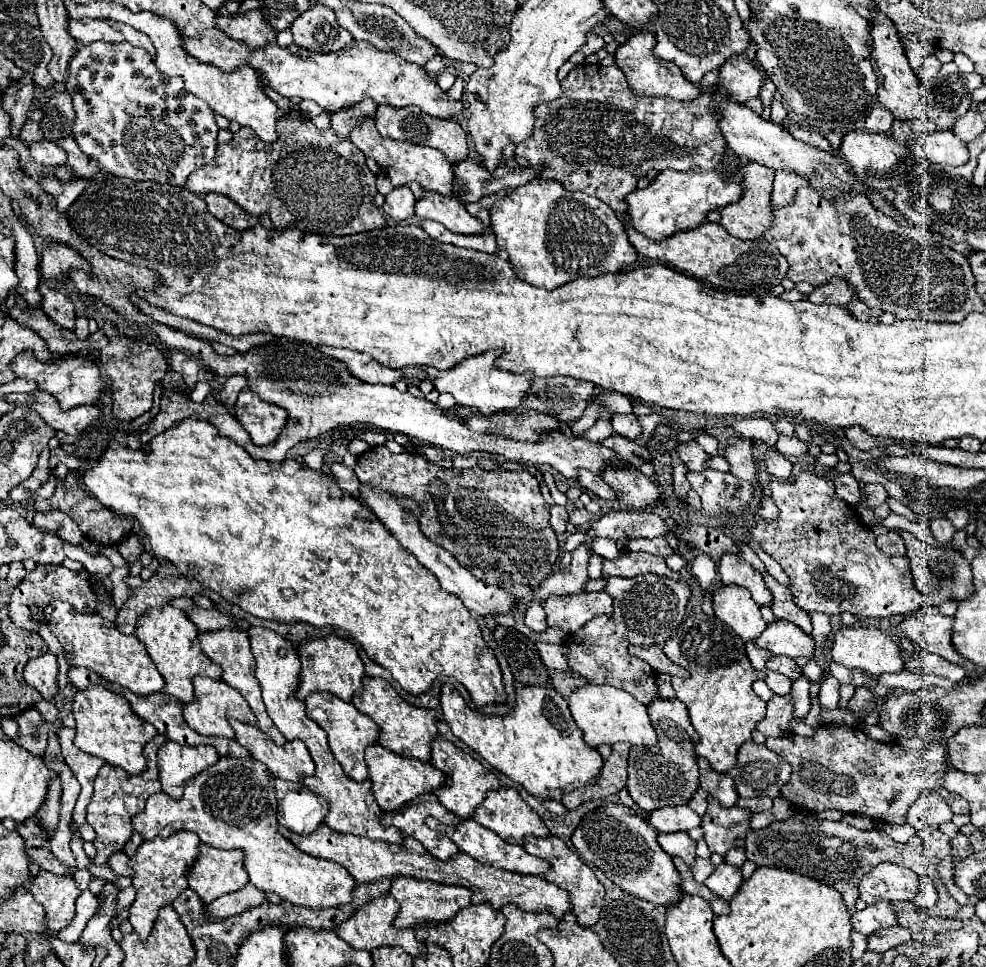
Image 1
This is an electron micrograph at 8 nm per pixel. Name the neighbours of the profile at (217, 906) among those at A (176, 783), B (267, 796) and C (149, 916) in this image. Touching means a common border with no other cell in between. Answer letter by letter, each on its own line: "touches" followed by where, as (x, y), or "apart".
A: apart
B: touches (257, 887)
C: apart

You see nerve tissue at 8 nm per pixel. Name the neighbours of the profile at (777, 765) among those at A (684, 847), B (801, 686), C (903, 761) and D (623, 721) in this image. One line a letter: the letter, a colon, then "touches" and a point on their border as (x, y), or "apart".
A: apart
B: apart
C: touches (783, 759)
D: apart

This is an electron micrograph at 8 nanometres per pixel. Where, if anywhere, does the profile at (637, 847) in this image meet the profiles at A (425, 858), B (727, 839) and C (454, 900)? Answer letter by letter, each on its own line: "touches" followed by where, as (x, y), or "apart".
A: apart
B: apart
C: apart

